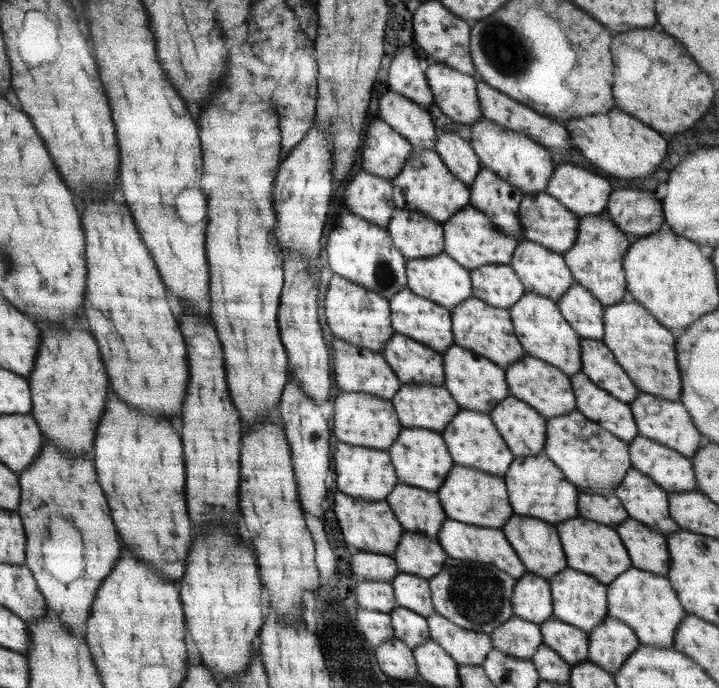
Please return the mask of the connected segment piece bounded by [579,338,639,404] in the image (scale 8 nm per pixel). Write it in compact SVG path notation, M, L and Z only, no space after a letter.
M580 338L581 373L587 376L596 388L607 392L609 396L629 404L637 397L637 390L625 372L613 360L613 354L599 340Z

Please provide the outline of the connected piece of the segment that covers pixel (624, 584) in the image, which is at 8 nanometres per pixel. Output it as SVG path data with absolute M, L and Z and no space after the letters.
M631 567L616 576L606 589L608 616L620 620L631 628L640 645L672 648L675 630L683 620L685 612L666 576L657 576Z

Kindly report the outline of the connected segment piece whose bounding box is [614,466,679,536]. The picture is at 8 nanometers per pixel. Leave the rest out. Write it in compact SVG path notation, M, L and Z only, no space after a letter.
M629 467L621 484L615 488L614 496L626 510L628 518L664 536L679 530L669 516L667 494L633 467Z

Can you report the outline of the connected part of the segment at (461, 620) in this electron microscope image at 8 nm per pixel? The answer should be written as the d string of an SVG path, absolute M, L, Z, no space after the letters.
M447 558L441 570L427 579L430 599L435 612L455 626L487 636L500 624L512 617L510 598L515 579L497 570L495 565L479 561Z

